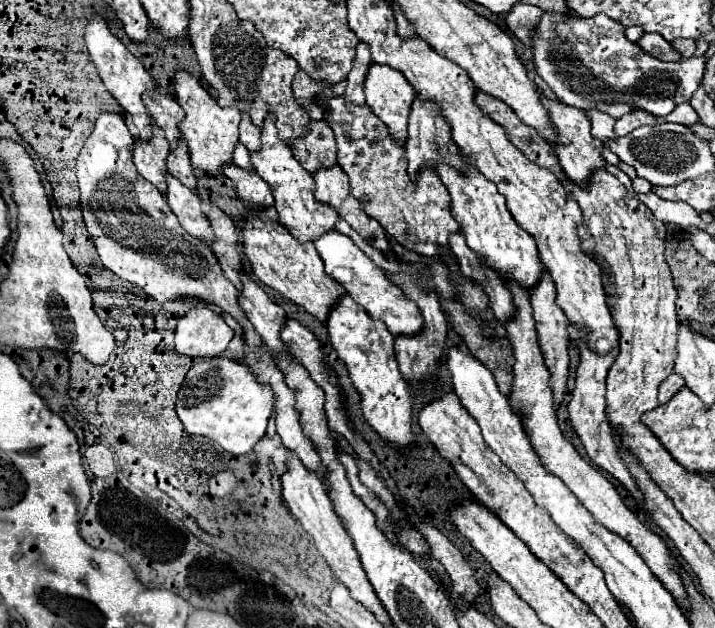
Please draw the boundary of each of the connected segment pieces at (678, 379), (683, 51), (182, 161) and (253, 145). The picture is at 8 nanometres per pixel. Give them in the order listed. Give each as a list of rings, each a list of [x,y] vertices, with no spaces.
[[[669,374],[669,376],[661,382],[661,386],[659,386],[659,404],[671,400],[671,396],[673,396],[683,384],[685,384],[683,376],[679,376],[679,374]]]
[[[679,38],[679,40],[673,40],[673,46],[675,46],[675,50],[677,50],[683,58],[691,58],[693,52],[695,52],[695,40]]]
[[[183,138],[177,140],[177,146],[173,150],[169,150],[167,154],[167,170],[179,178],[183,184],[187,184],[187,188],[195,188],[197,186],[197,178],[193,176],[193,166],[189,162],[189,152],[187,152],[187,144]]]
[[[241,112],[241,124],[239,124],[239,140],[253,152],[259,150],[259,132],[261,128],[257,128],[247,112]]]

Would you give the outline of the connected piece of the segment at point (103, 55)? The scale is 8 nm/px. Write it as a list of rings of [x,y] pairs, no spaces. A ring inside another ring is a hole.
[[[93,14],[89,18],[89,24],[85,26],[85,44],[91,54],[93,64],[97,66],[97,72],[107,86],[107,90],[113,94],[113,98],[123,106],[123,110],[129,114],[133,124],[139,128],[139,138],[151,138],[151,116],[141,100],[141,94],[155,86],[149,72],[143,68],[143,64],[123,46],[123,42],[111,34],[107,20],[101,14]]]

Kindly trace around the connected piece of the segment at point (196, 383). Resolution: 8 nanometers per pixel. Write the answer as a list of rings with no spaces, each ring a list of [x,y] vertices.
[[[227,356],[195,362],[177,394],[177,416],[189,434],[207,436],[229,454],[241,456],[265,436],[273,408],[271,388],[257,382],[249,366]]]

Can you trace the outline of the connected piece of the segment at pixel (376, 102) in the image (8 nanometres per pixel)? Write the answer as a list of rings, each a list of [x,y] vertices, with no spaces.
[[[371,62],[365,76],[365,102],[367,106],[379,114],[379,118],[387,124],[389,132],[397,136],[397,140],[407,140],[407,116],[411,110],[411,102],[415,98],[415,90],[403,72],[397,72],[391,66]]]

